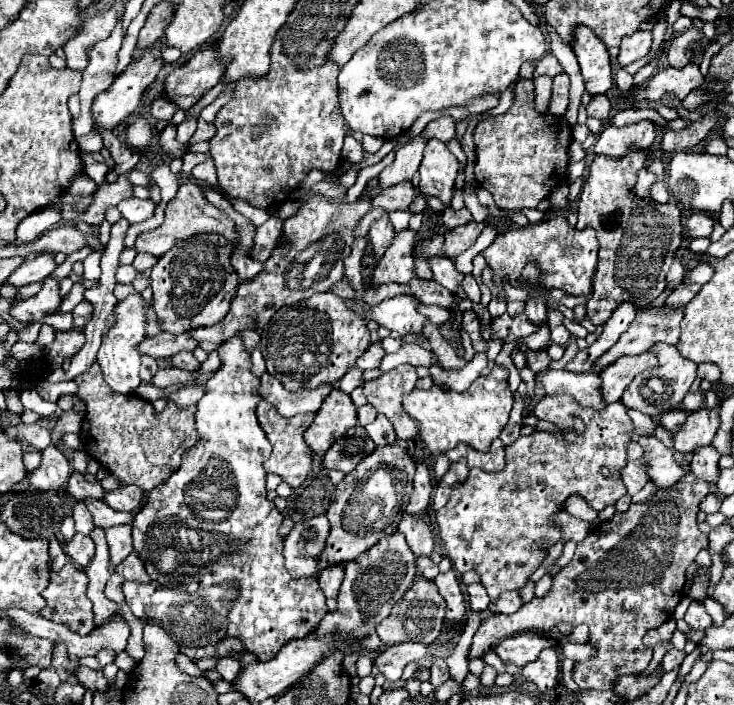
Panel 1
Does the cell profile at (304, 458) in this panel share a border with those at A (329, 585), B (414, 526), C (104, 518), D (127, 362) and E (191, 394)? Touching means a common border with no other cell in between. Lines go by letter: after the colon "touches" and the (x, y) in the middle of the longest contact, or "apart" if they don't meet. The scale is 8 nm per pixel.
A: apart
B: apart
C: apart
D: apart
E: apart

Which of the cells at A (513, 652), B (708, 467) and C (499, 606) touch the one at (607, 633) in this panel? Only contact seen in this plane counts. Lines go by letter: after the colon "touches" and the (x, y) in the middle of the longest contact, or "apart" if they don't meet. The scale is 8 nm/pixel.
A: touches (517, 633)
B: touches (700, 479)
C: touches (505, 614)

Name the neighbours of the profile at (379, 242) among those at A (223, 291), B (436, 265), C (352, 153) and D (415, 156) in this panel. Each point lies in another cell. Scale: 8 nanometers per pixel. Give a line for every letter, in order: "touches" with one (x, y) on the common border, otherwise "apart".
A: apart
B: apart
C: apart
D: apart

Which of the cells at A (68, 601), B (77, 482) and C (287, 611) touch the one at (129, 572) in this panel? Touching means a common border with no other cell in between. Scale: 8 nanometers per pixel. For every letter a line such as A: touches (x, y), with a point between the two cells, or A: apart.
A: apart
B: apart
C: touches (143, 564)

